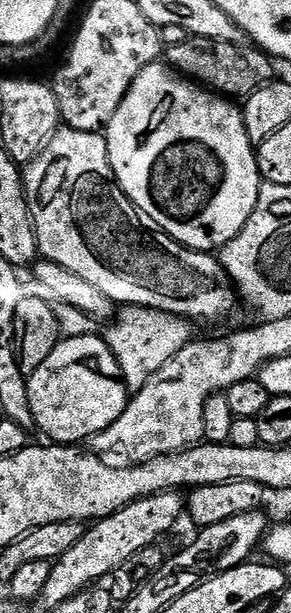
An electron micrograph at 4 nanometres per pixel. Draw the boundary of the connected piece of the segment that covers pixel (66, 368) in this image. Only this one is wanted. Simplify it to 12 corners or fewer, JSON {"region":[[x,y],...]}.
{"region":[[69,336],[27,377],[49,441],[91,441],[130,399],[105,339]]}

